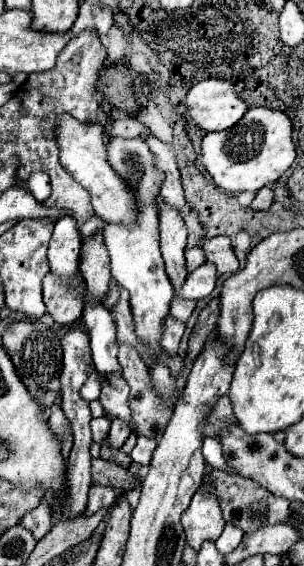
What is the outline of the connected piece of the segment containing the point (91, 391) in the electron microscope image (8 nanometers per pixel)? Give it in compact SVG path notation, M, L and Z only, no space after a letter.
M93 372L80 390L81 397L89 402L97 400L101 393L101 384L99 381L99 374Z

